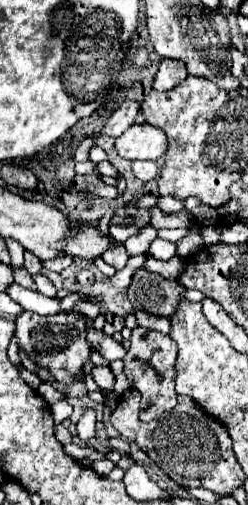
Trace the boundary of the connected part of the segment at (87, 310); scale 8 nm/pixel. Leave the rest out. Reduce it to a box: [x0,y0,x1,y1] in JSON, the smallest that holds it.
[74,299,100,320]

